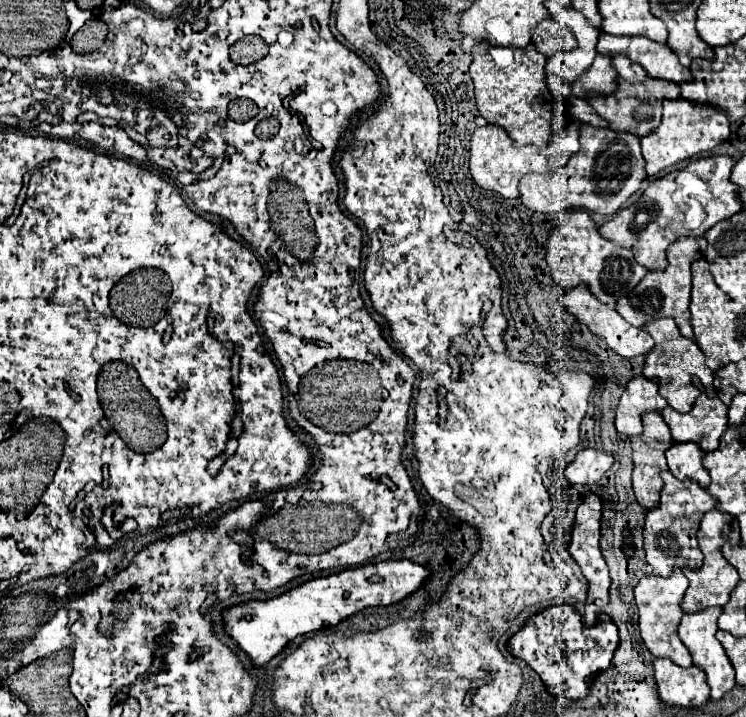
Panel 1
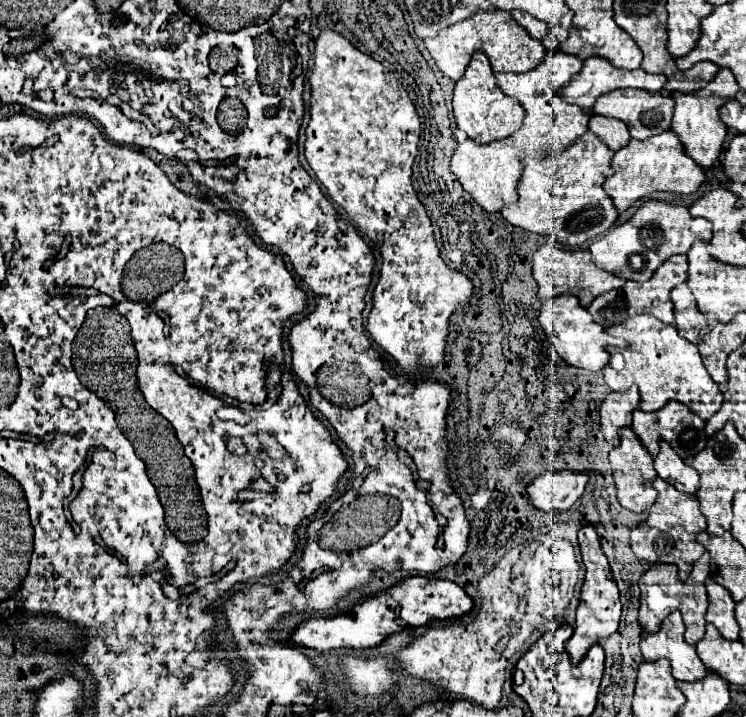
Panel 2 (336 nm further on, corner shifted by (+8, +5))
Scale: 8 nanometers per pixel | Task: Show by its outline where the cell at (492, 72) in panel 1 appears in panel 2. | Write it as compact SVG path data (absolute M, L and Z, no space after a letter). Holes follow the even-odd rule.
M482 52L472 54L472 60L470 60L464 76L456 82L456 88L454 88L456 126L460 130L464 130L468 134L468 138L472 138L480 144L488 144L492 140L502 140L502 138L514 134L520 128L524 114L526 112L520 106L520 102L516 102L516 98L504 96L500 92L500 88L496 86L496 76L490 68L488 56Z

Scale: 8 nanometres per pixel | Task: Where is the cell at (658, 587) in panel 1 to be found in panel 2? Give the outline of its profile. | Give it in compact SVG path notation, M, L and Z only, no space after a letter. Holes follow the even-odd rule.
M678 610L664 618L656 634L646 634L640 640L640 650L648 662L668 658L672 664L672 676L676 680L694 682L706 674L706 666L700 662L696 648L684 640L684 622Z

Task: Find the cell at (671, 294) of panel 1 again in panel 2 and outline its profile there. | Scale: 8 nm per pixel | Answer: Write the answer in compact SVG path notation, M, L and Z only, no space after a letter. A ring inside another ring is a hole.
M678 254L676 258L668 258L668 262L664 262L664 266L660 266L660 270L656 270L656 274L646 280L646 282L626 282L626 286L622 286L620 290L610 290L608 294L598 296L588 312L594 316L594 320L608 328L612 324L618 324L626 318L632 318L636 314L652 314L658 320L672 324L674 322L674 306L670 300L670 290L682 282L686 282L688 278L688 260L684 254Z

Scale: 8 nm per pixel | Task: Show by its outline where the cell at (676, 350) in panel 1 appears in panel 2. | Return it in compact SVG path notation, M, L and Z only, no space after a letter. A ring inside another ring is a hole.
M650 314L628 318L622 324L606 328L608 334L630 342L626 350L610 350L610 362L604 368L606 384L616 392L626 392L632 384L640 388L640 410L656 412L668 400L678 400L702 420L708 420L722 406L722 392L706 372L702 358L692 342L682 338L672 324L664 324ZM688 354L688 356L684 356Z

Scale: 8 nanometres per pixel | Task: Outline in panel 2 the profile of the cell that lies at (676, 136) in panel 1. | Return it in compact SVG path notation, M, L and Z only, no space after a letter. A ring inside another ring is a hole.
M666 130L664 134L652 136L648 140L634 140L618 150L612 158L612 176L604 182L604 190L608 196L612 196L614 206L618 212L628 210L636 200L648 198L656 190L670 190L670 192L680 192L680 194L690 194L696 192L698 186L704 182L706 170L696 166L688 154L684 154L684 146L672 130Z

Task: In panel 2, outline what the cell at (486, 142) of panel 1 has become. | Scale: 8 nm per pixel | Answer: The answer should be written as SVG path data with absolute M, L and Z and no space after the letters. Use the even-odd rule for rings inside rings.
M562 50L546 54L546 58L530 72L522 74L496 74L500 88L504 94L510 94L526 110L526 116L520 130L516 130L512 136L504 140L496 140L490 144L478 144L470 138L462 144L458 144L450 170L458 176L460 184L468 194L474 196L474 200L488 212L496 212L502 206L516 202L516 186L520 182L522 172L522 158L526 156L540 156L548 158L552 154L562 154L580 134L584 134L588 128L590 114L584 114L580 106L564 102L564 96L560 96L562 86L570 82L574 74L582 68L582 58L576 58L574 54L564 54Z

